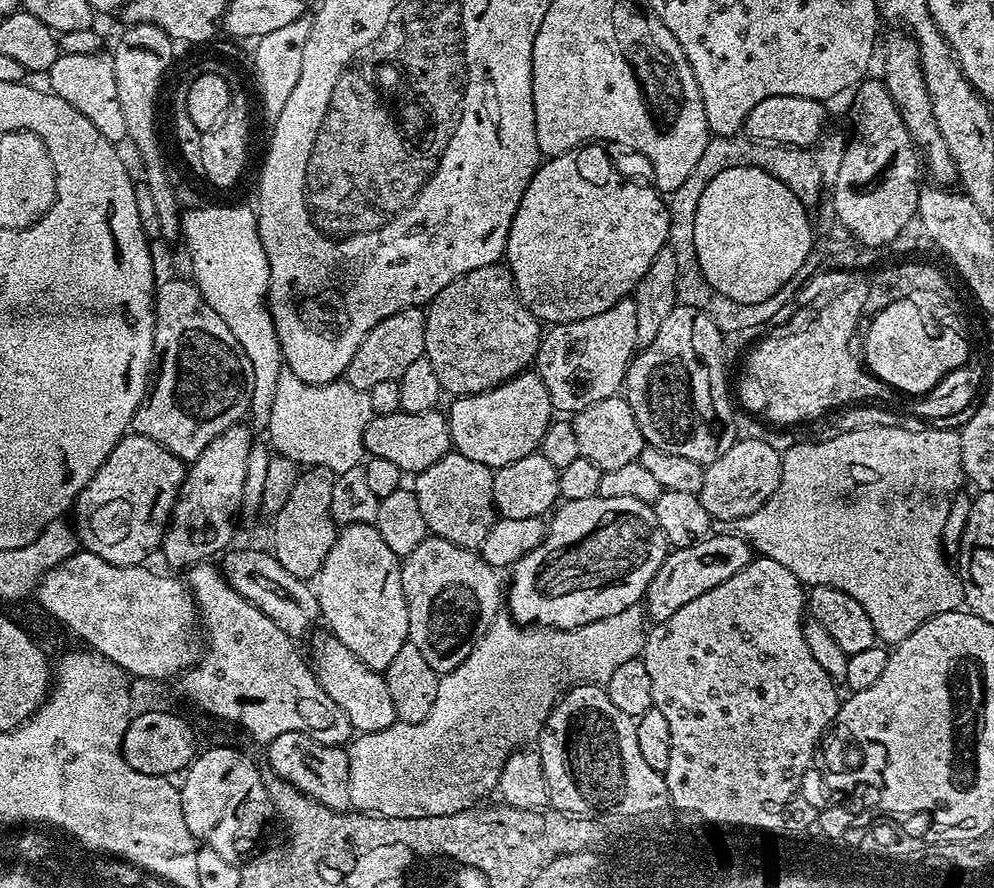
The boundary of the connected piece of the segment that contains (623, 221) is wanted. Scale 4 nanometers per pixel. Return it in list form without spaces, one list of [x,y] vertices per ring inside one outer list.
[[[589,142],[581,147],[571,148],[569,152],[564,152],[561,156],[545,159],[537,167],[536,173],[528,179],[526,190],[521,194],[518,202],[518,210],[512,214],[510,234],[504,242],[506,267],[512,271],[520,300],[532,311],[537,320],[548,326],[578,322],[582,318],[594,318],[594,314],[602,314],[602,310],[610,310],[610,306],[614,306],[614,302],[629,299],[635,292],[642,274],[646,274],[646,270],[650,270],[650,262],[654,262],[654,254],[658,254],[658,250],[665,248],[668,242],[670,218],[665,197],[657,192],[655,187],[648,185],[647,188],[644,184],[624,180],[623,174],[612,165],[611,158],[600,148],[603,147],[599,143]]]

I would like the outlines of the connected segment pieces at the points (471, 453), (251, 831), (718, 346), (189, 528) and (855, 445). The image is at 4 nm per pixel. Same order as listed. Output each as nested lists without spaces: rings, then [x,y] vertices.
[[[532,370],[485,392],[457,396],[451,403],[446,415],[453,449],[493,470],[510,466],[510,462],[518,462],[518,458],[526,458],[537,451],[554,419],[550,394],[546,394],[546,386],[542,386],[540,377]]]
[[[208,746],[188,765],[182,776],[184,784],[179,785],[182,814],[190,834],[194,834],[201,845],[218,850],[222,858],[233,862],[243,861],[253,851],[251,848],[255,846],[270,813],[261,765],[256,765],[246,753],[240,751],[244,750],[236,746]]]
[[[677,303],[654,334],[654,342],[632,357],[622,392],[638,418],[645,445],[707,466],[736,443],[736,412],[728,397],[723,339],[720,328],[702,310]]]
[[[248,426],[222,430],[222,434],[218,434],[218,438],[214,438],[214,442],[210,442],[210,446],[206,446],[206,450],[202,450],[202,454],[198,454],[198,458],[187,465],[184,481],[180,487],[180,496],[172,511],[171,521],[164,530],[162,553],[164,552],[166,563],[173,564],[181,570],[187,570],[194,564],[219,557],[233,543],[231,542],[232,527],[240,516],[242,490],[246,486],[246,458],[250,458],[250,450],[254,447],[252,439],[254,439],[254,433]]]
[[[878,426],[866,430],[850,430],[846,434],[838,434],[829,440],[817,439],[816,444],[792,444],[788,449],[783,449],[780,462],[780,481],[778,490],[754,514],[750,514],[741,520],[731,521],[731,531],[741,536],[752,548],[753,553],[770,558],[779,562],[800,579],[805,586],[817,584],[818,586],[834,586],[834,590],[846,590],[850,598],[855,598],[862,605],[862,610],[870,614],[870,622],[874,622],[877,641],[888,646],[901,644],[922,622],[926,622],[932,616],[943,612],[957,611],[964,604],[964,591],[957,569],[948,565],[945,549],[942,547],[942,537],[946,518],[950,514],[952,499],[961,491],[962,481],[965,479],[964,467],[962,466],[962,450],[960,449],[960,433],[944,426],[928,426],[921,432],[915,432],[912,428],[901,426]]]

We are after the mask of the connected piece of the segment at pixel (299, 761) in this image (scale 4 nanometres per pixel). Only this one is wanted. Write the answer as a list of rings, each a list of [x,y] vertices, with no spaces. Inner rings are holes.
[[[301,732],[278,734],[266,746],[268,752],[267,765],[279,776],[286,778],[298,790],[302,790],[310,798],[322,802],[335,812],[352,808],[350,798],[350,780],[352,760],[344,753],[345,749],[338,744],[323,744]]]

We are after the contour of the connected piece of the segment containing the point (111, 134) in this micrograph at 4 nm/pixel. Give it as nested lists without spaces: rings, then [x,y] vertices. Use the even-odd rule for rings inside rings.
[[[107,51],[90,54],[63,53],[54,62],[54,66],[48,68],[46,79],[52,95],[74,106],[74,110],[78,110],[78,114],[82,114],[82,118],[86,118],[86,122],[90,122],[90,126],[94,126],[94,130],[102,134],[102,138],[109,140],[113,146],[120,146],[120,143],[128,140],[126,114],[122,114],[122,106],[118,103],[114,62]]]

